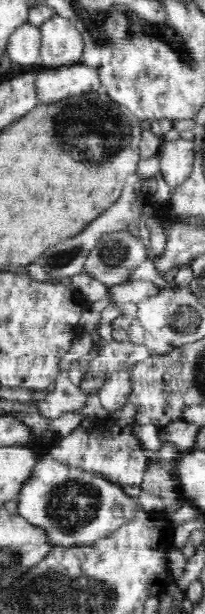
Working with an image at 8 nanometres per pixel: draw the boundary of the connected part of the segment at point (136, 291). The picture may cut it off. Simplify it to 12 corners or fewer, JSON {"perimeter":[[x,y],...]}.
{"perimeter":[[152,281],[110,286],[108,299],[135,317],[137,305],[162,291]]}

